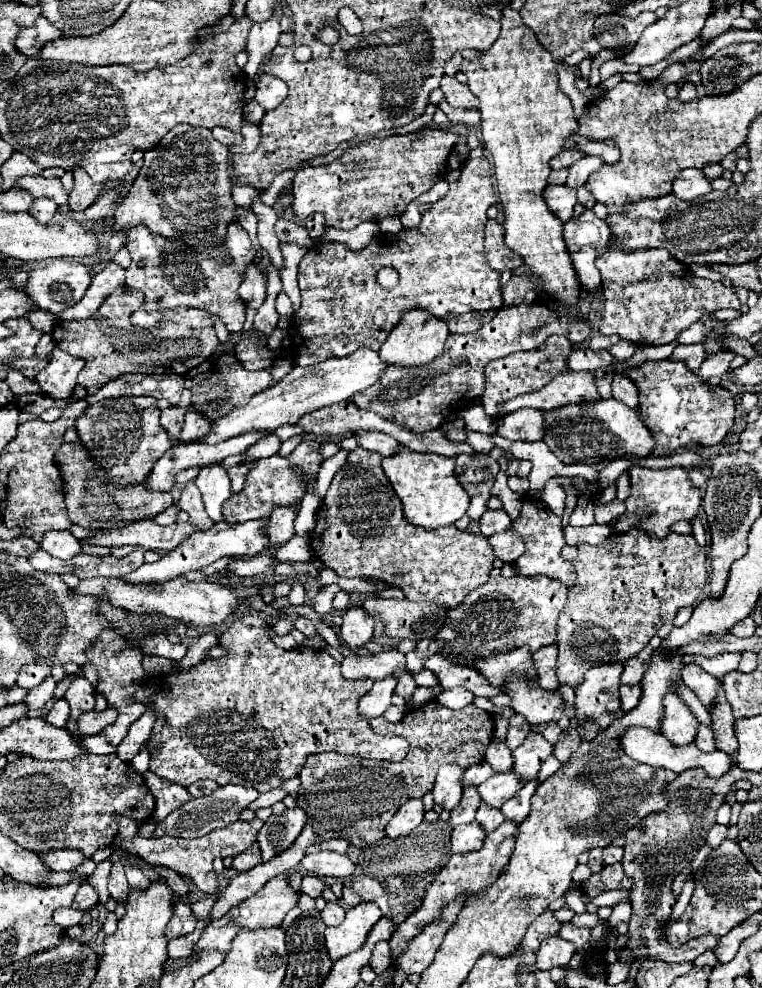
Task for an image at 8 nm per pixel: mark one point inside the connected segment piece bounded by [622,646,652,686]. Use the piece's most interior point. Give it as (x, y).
(636, 665)

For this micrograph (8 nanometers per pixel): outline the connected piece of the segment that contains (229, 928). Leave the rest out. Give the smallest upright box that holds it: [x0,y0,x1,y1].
[186,874,298,966]

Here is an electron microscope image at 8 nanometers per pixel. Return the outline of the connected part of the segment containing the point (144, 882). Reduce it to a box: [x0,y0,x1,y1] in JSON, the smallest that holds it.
[124,864,150,890]

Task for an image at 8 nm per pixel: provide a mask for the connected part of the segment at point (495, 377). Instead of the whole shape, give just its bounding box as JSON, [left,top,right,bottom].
[482,336,572,422]

